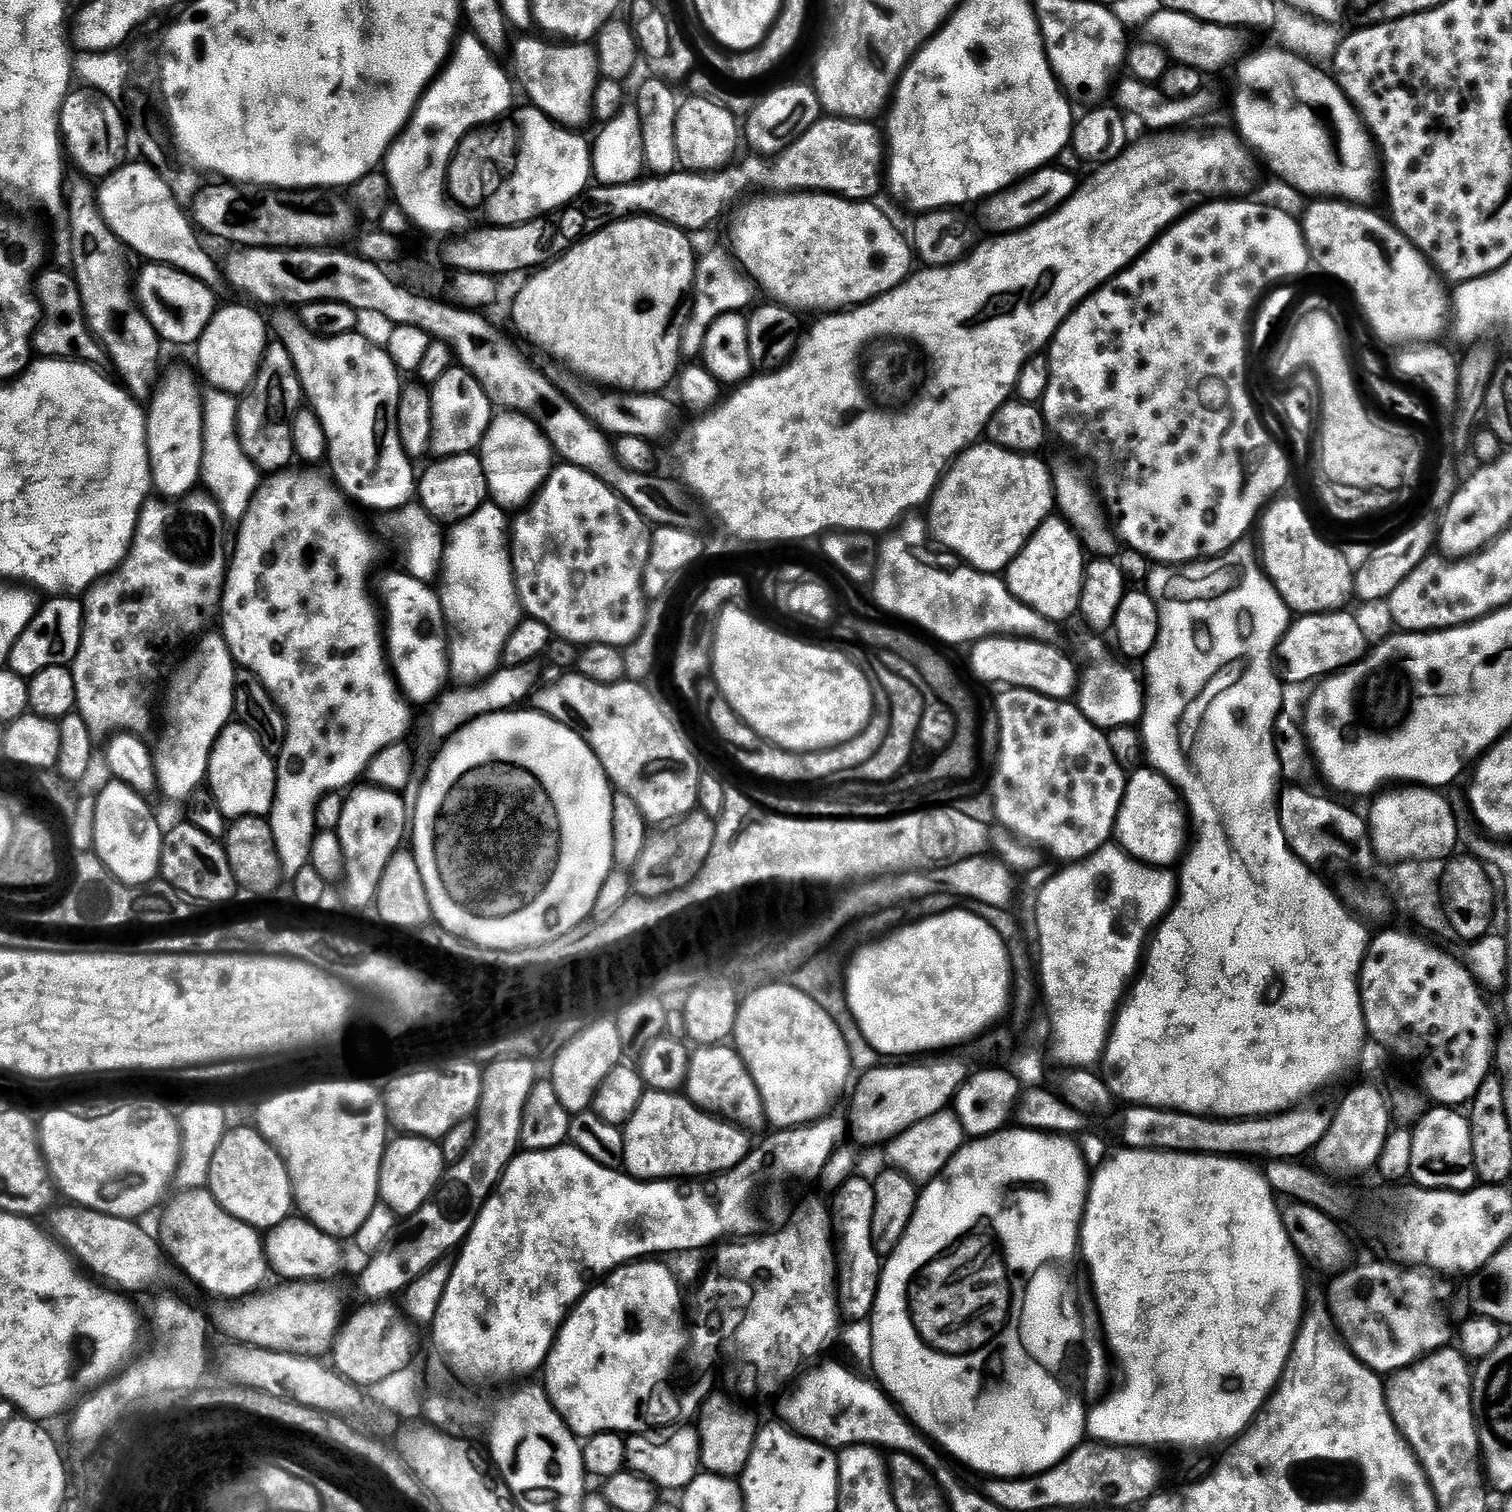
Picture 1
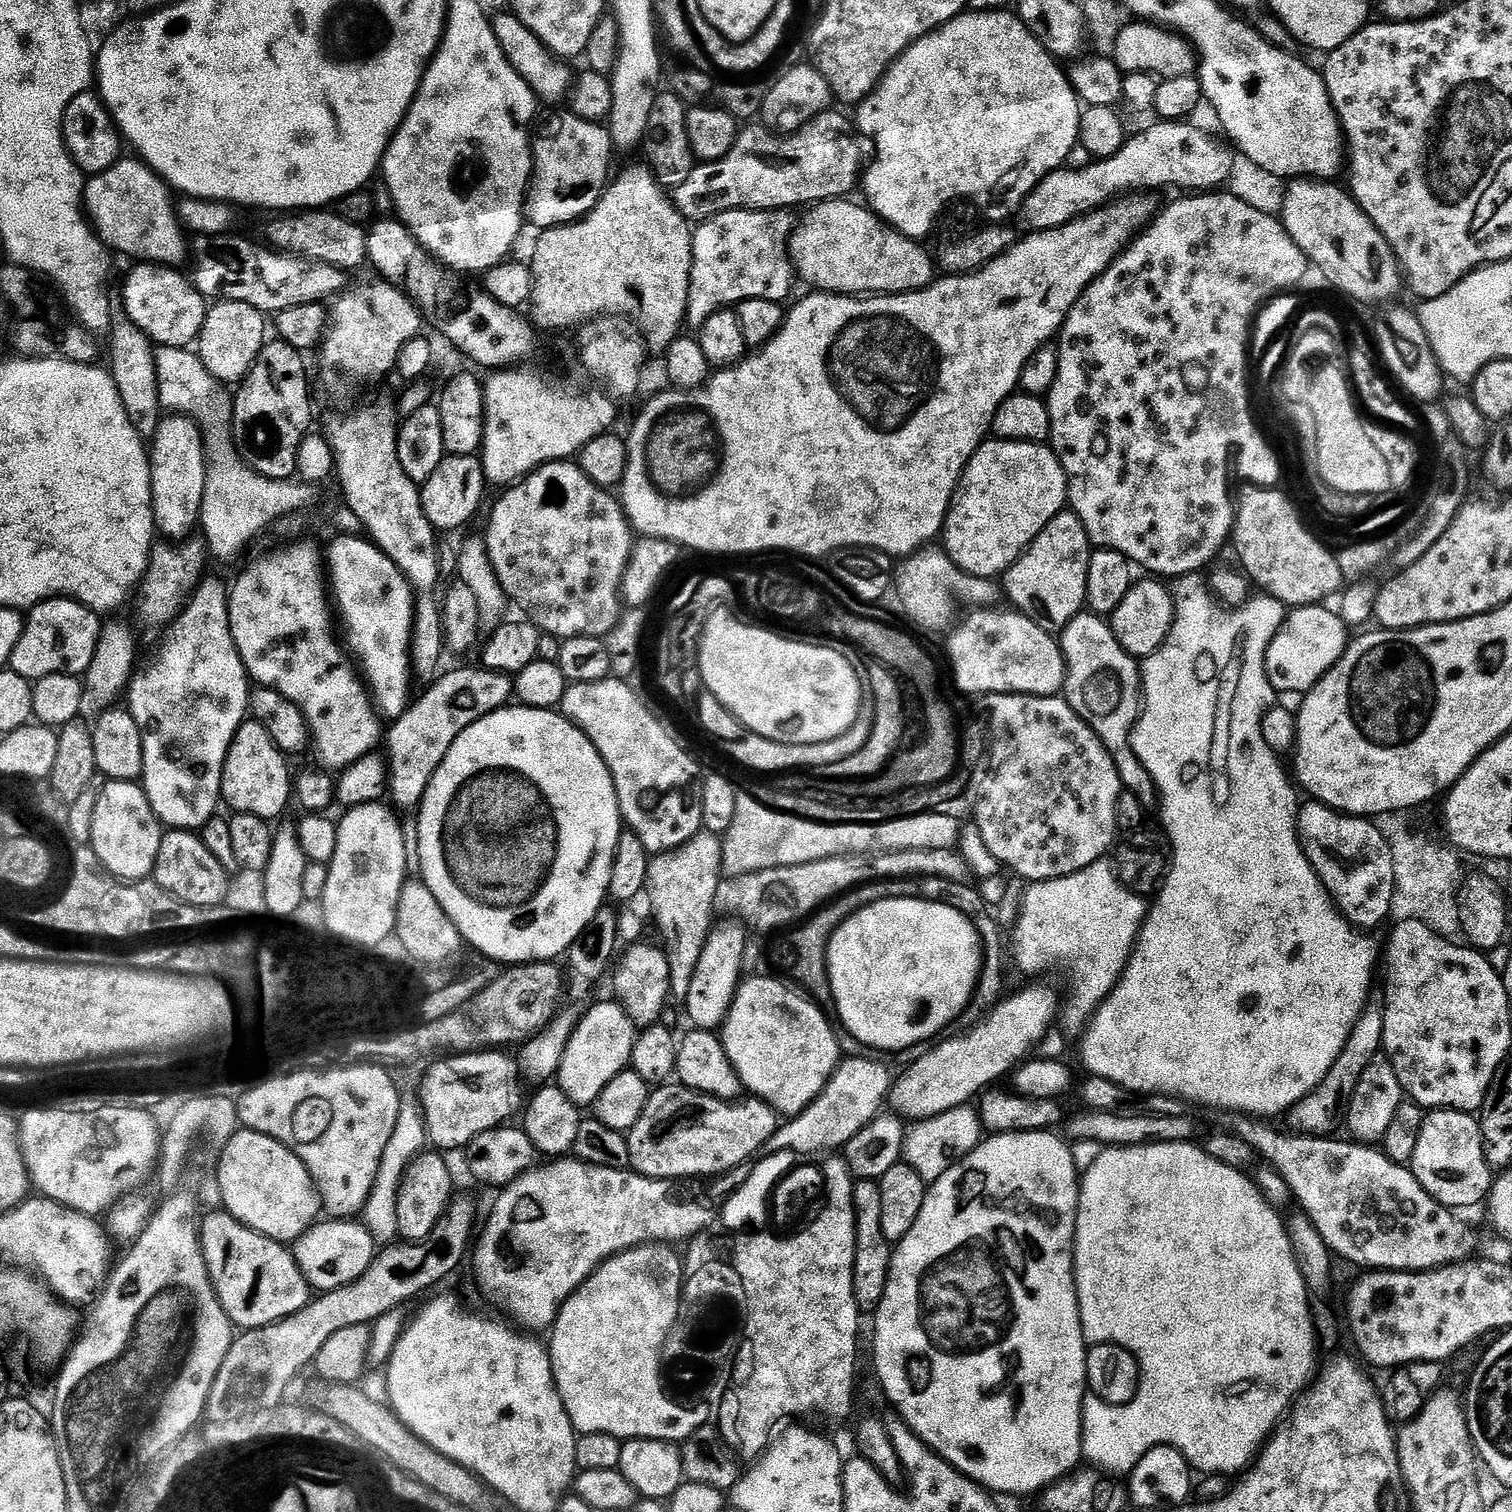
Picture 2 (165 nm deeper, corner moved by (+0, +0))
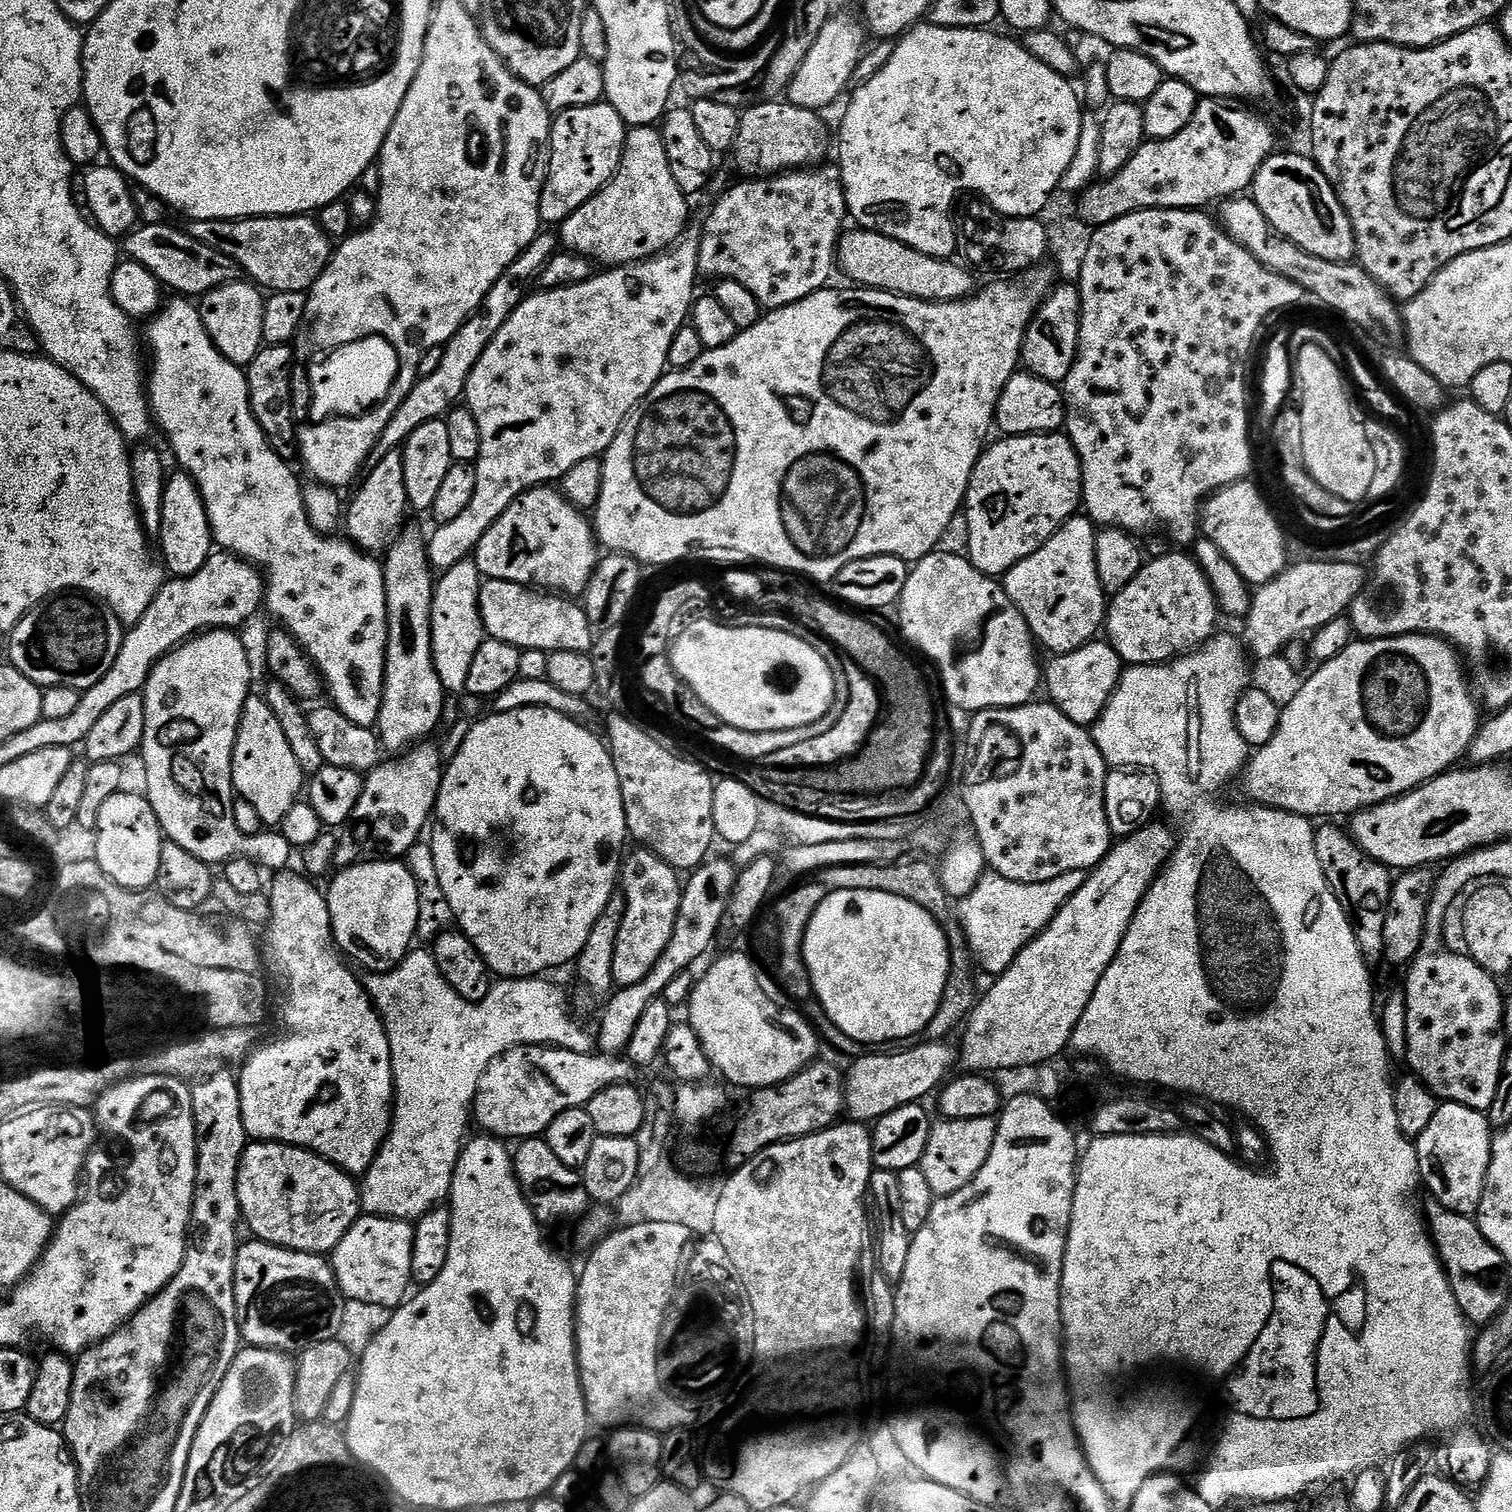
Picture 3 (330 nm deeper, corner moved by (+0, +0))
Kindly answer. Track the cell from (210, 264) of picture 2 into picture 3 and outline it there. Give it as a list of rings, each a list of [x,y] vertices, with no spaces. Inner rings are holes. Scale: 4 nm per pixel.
[[[148,224],[145,228],[140,226],[127,237],[126,242],[128,242],[129,252],[127,255],[133,261],[148,268],[157,277],[161,285],[167,286],[169,284],[176,291],[176,294],[183,294],[188,298],[203,297],[204,293],[209,292],[211,288],[221,288],[223,284],[239,281],[242,276],[242,269],[235,260],[218,249],[199,241],[183,227],[182,229],[171,228],[168,224]]]

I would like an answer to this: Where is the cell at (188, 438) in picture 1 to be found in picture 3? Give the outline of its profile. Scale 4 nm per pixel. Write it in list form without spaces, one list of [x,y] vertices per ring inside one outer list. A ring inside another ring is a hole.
[[[176,470],[173,476],[171,473],[164,485],[164,509],[160,519],[158,539],[160,548],[164,551],[163,563],[167,571],[176,578],[202,570],[202,566],[214,551],[212,523],[208,520],[204,497],[201,496],[200,487],[195,480],[183,470]]]

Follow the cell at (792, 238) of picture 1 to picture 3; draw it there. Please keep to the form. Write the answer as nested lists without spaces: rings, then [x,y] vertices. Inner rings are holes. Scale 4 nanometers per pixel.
[[[864,228],[845,231],[840,238],[838,264],[841,269],[844,267],[853,285],[895,292],[898,296],[913,296],[915,300],[963,300],[972,295],[973,273],[963,263],[955,264],[957,261],[952,258],[939,260],[927,256],[881,232]]]

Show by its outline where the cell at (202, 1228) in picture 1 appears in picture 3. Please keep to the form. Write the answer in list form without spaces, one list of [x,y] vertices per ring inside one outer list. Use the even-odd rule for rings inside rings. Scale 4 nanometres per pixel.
[[[255,1238],[249,1241],[249,1244],[241,1243],[236,1250],[236,1319],[240,1322],[243,1343],[253,1344],[256,1350],[288,1347],[303,1350],[311,1344],[333,1339],[341,1320],[342,1293],[331,1263],[314,1252],[293,1252],[291,1248],[280,1248]]]

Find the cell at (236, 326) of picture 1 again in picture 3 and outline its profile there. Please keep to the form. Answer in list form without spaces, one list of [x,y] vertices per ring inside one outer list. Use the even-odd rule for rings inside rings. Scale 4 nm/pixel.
[[[233,282],[223,284],[221,288],[211,288],[209,292],[204,293],[199,301],[200,317],[204,319],[204,329],[210,334],[210,338],[216,343],[216,348],[224,355],[231,364],[247,366],[252,363],[261,348],[265,347],[264,339],[264,306],[266,296],[255,283]]]

